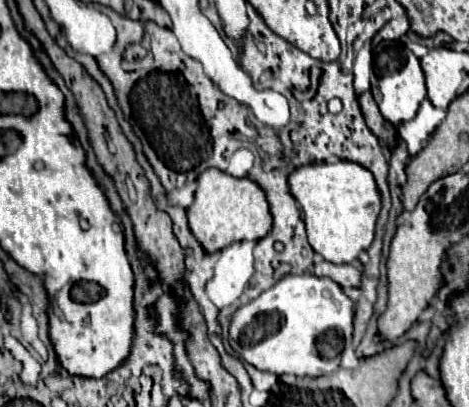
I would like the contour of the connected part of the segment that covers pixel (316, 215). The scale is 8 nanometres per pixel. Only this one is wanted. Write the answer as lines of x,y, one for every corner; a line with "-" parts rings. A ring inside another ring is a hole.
353,161
311,163
289,175
291,193
301,205
309,245
331,263
353,263
375,239
375,225
381,213
381,191
369,169

